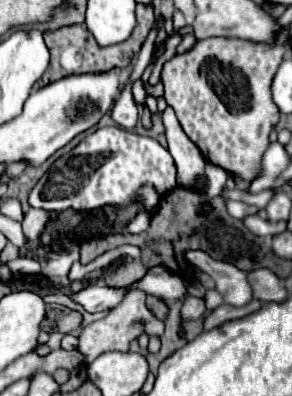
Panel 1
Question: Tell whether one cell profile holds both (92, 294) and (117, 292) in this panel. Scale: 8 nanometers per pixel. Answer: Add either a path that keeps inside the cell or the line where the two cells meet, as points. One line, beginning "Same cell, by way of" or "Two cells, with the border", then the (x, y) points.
Same cell, by way of (105, 296)

